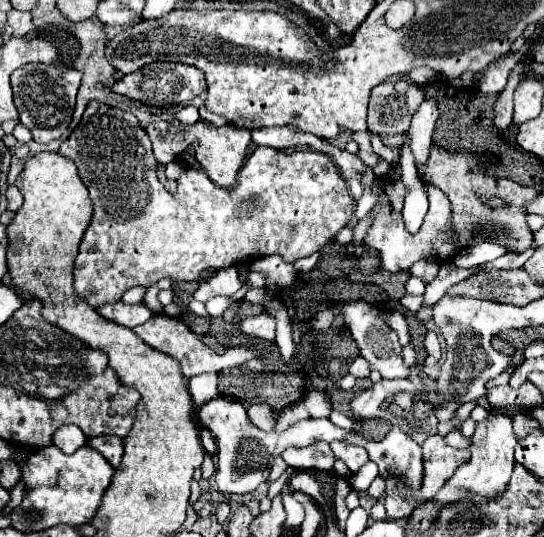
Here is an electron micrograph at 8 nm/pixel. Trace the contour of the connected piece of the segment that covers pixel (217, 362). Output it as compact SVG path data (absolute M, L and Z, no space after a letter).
M154 315L154 317L148 319L144 325L134 327L134 331L136 331L136 335L138 335L140 339L144 339L150 347L154 347L154 349L158 349L158 351L162 351L162 353L166 353L166 355L178 359L180 365L182 365L184 377L194 377L194 375L200 375L200 373L218 373L218 371L222 371L224 367L236 367L236 365L240 365L240 363L244 363L244 361L248 361L248 359L254 359L254 357L258 357L258 355L264 353L264 349L262 349L262 351L254 351L252 347L238 345L238 347L226 349L224 355L218 355L214 349L210 349L208 345L204 345L204 343L186 327L186 323L184 323L182 319L170 317L170 315Z

